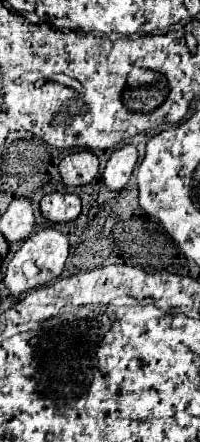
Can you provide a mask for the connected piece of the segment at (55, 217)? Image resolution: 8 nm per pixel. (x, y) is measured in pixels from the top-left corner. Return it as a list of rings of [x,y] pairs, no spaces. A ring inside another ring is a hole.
[[[49,193],[41,199],[41,213],[53,223],[75,221],[81,213],[81,199],[69,193]]]

